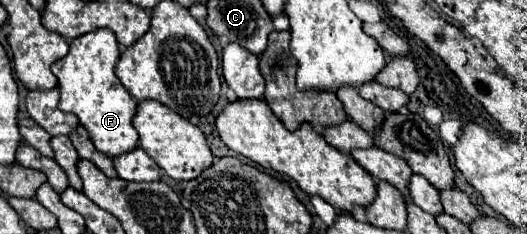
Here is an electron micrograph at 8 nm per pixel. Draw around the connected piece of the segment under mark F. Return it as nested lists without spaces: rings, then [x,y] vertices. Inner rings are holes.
[[[99,29],[85,33],[71,41],[67,57],[53,63],[53,73],[59,79],[61,103],[65,113],[77,115],[81,125],[89,131],[93,145],[107,153],[109,157],[123,155],[137,149],[139,135],[133,127],[133,117],[137,111],[137,101],[127,93],[115,75],[115,65],[119,61],[119,45],[109,29]]]

